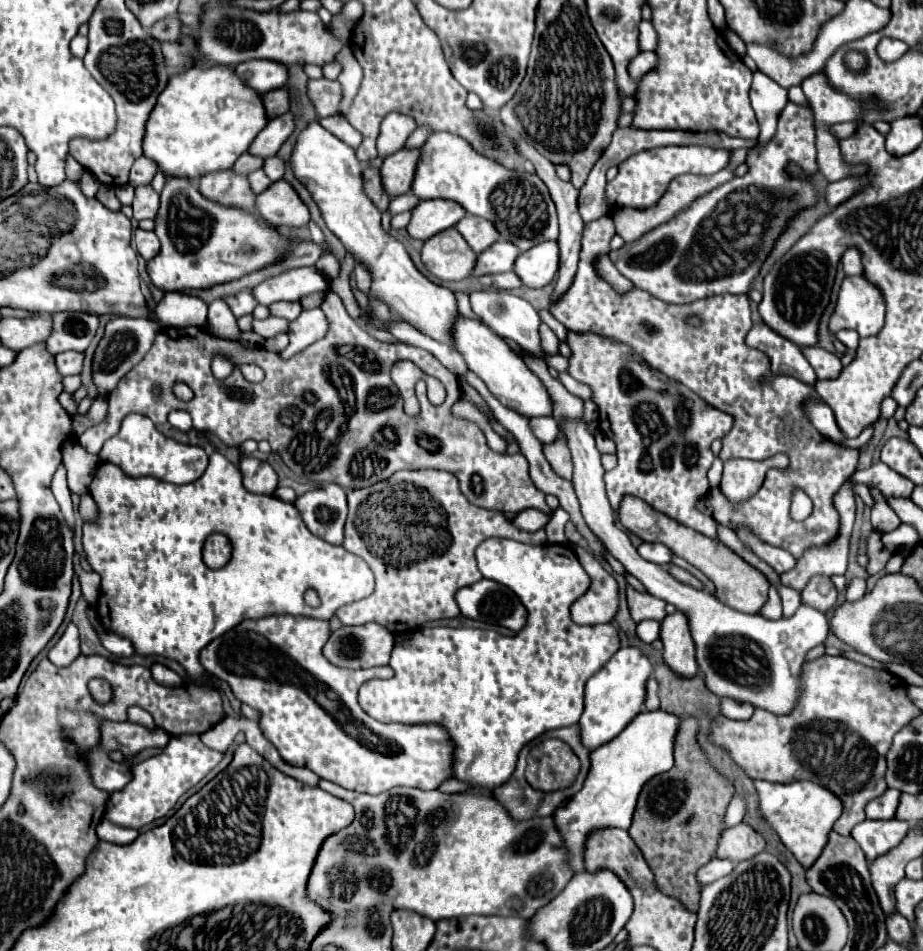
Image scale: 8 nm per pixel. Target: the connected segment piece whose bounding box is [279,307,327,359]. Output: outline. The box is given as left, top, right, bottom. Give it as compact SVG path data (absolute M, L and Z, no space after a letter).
M319 307L301 311L301 315L289 323L289 329L287 329L289 345L279 353L279 357L289 359L291 355L303 351L311 343L323 339L325 333L327 333L327 317Z

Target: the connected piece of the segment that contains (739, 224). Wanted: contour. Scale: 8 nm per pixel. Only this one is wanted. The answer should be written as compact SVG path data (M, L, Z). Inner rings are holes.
M789 101L779 115L777 133L765 145L755 145L751 153L747 153L747 173L743 177L733 179L727 185L719 185L719 189L707 193L687 209L687 213L679 211L675 221L667 221L641 239L633 243L625 243L619 251L611 251L609 257L617 265L623 277L627 277L635 287L655 295L657 299L671 305L685 305L697 299L723 295L723 293L747 293L759 275L765 259L773 251L777 239L785 233L789 221L797 217L803 209L815 207L819 203L819 191L815 189L815 175L819 175L817 151L815 151L815 123L813 111L805 105L795 105ZM789 165L797 165L801 169L799 175L791 175L787 171Z

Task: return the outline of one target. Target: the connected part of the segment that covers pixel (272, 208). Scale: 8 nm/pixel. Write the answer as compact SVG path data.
M285 179L275 181L267 191L257 195L257 213L277 227L301 227L307 225L311 215L297 191Z

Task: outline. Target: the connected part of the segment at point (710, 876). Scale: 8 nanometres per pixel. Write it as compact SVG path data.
M713 859L711 863L707 863L705 867L701 867L699 871L697 871L697 879L699 879L699 883L701 885L707 885L707 883L713 883L713 881L717 881L717 879L721 879L721 877L725 877L725 875L729 875L731 871L733 871L733 863L731 861L727 861L727 859Z

